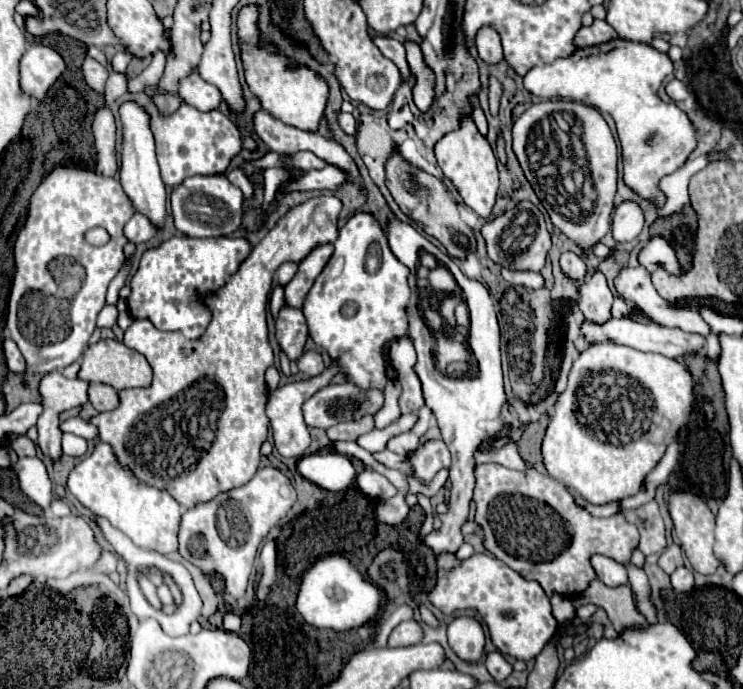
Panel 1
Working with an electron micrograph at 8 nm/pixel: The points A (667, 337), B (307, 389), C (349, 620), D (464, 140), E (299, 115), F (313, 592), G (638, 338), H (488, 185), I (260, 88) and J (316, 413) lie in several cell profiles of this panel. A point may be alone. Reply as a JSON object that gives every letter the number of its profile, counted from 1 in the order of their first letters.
{"A":1,"B":2,"C":3,"D":4,"E":5,"F":3,"G":1,"H":4,"I":5,"J":6}

